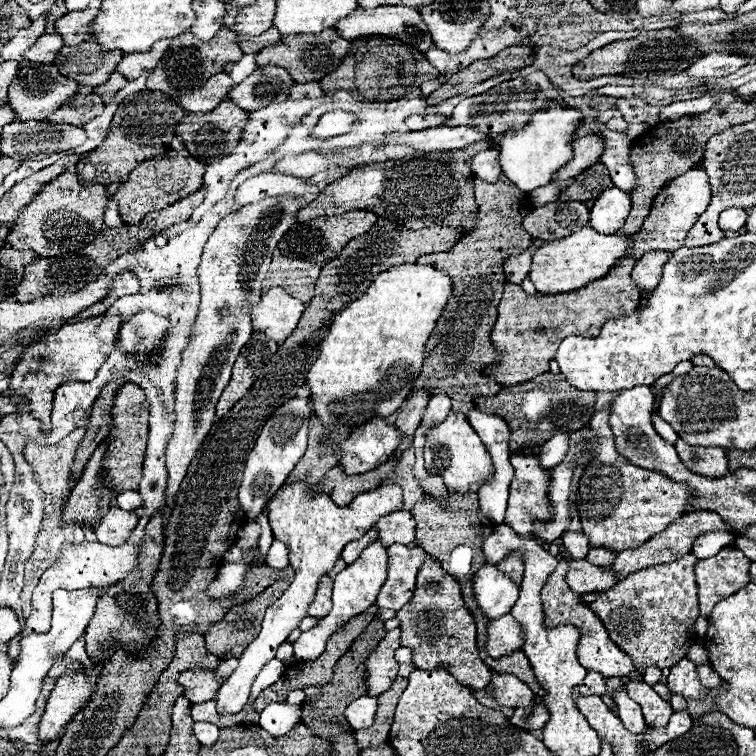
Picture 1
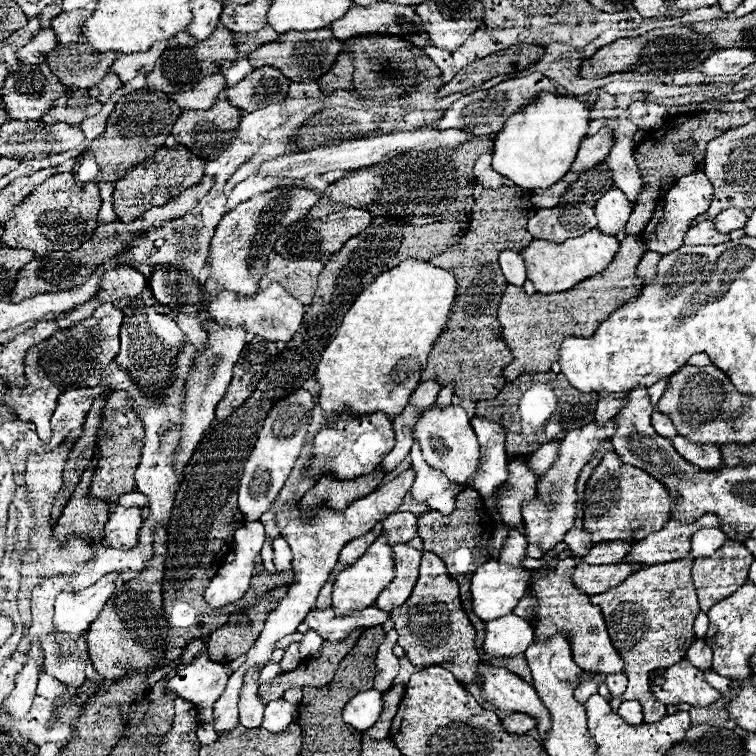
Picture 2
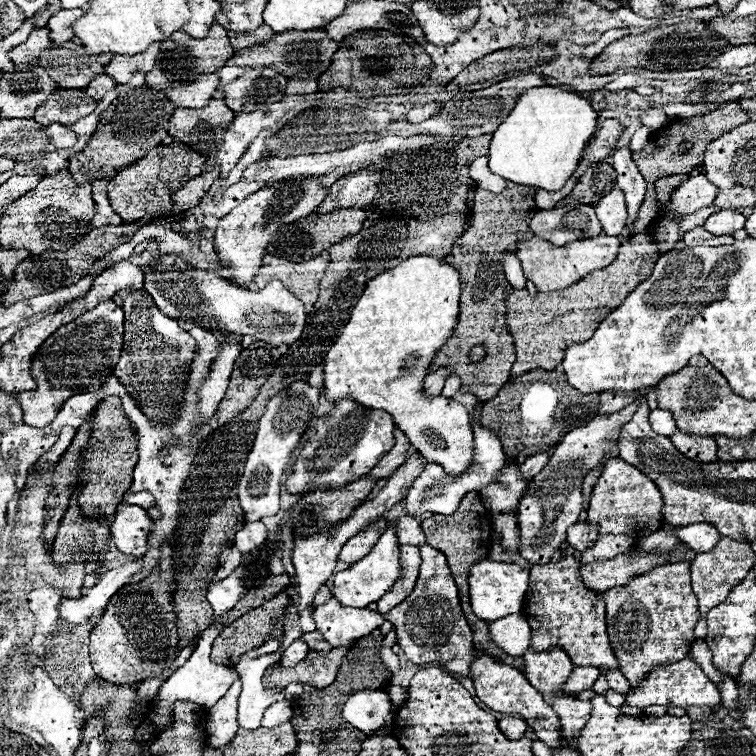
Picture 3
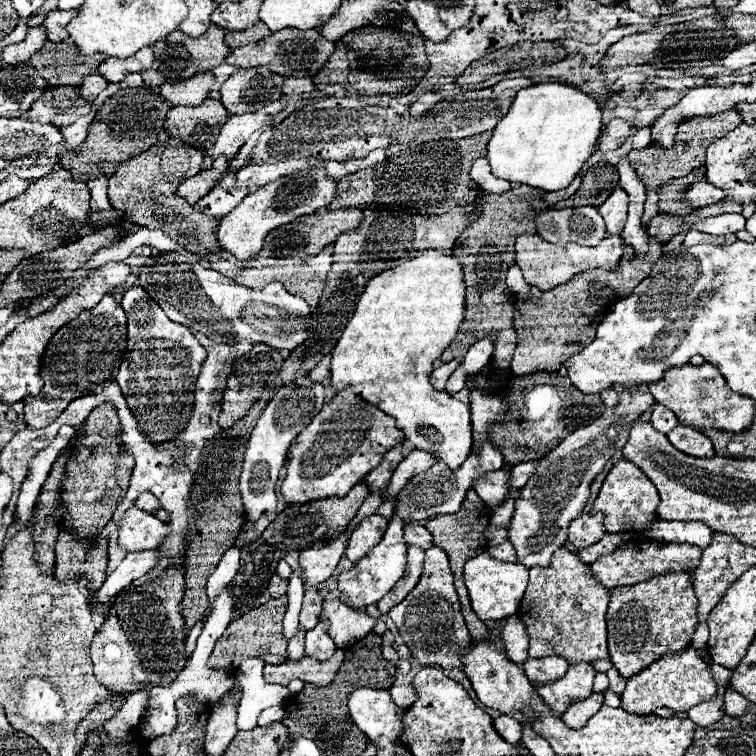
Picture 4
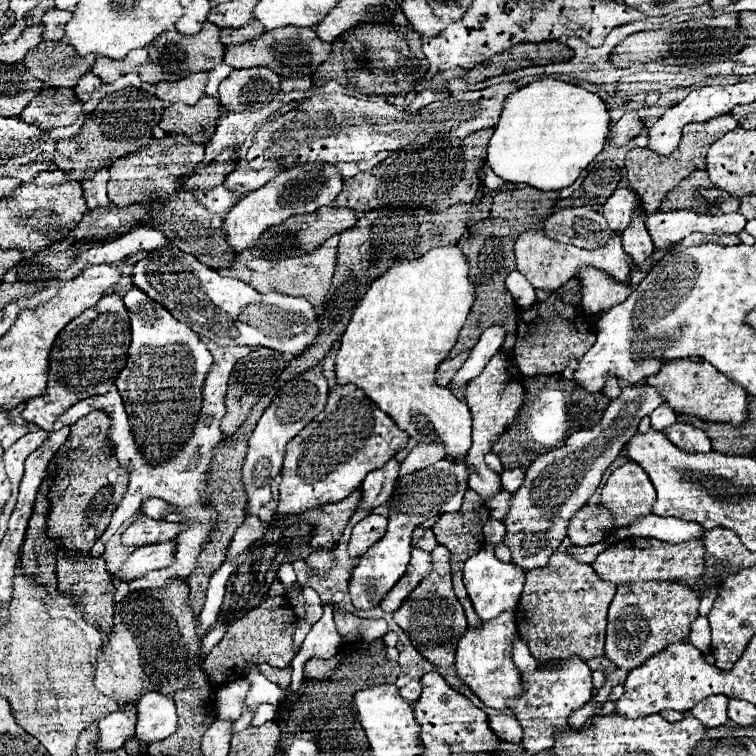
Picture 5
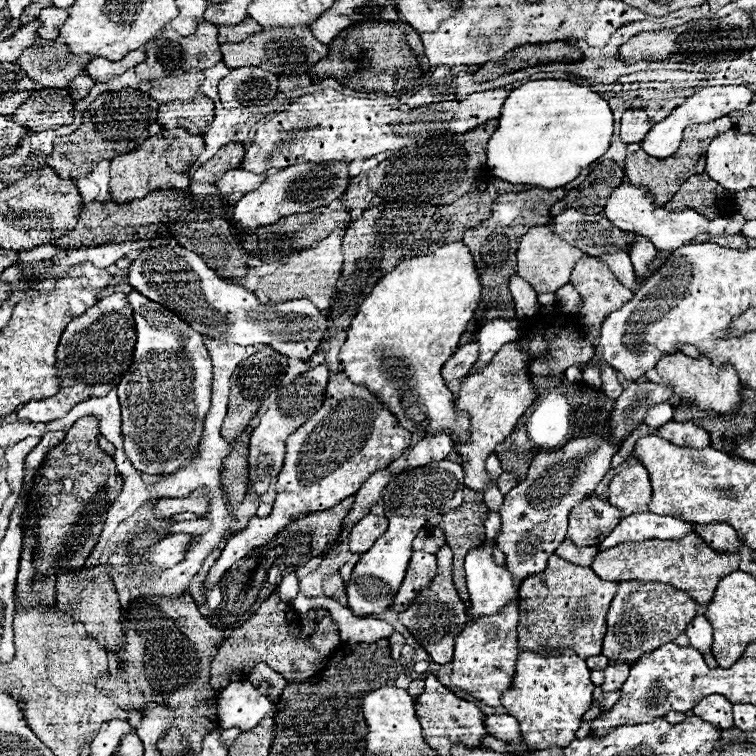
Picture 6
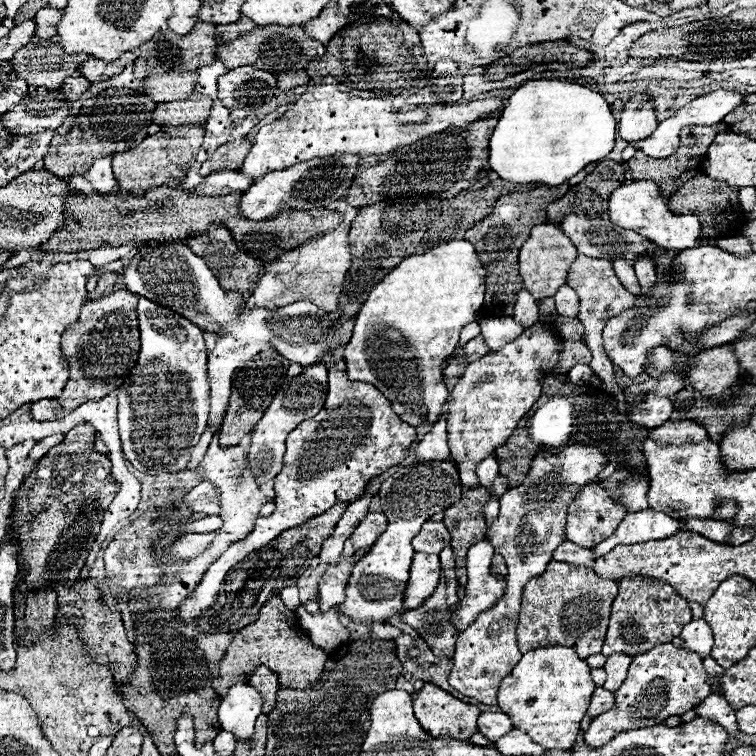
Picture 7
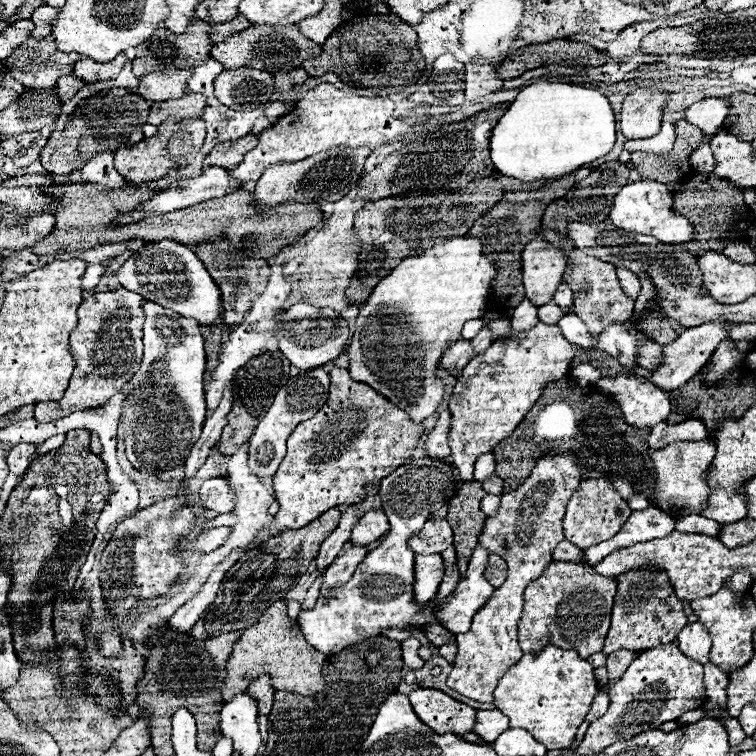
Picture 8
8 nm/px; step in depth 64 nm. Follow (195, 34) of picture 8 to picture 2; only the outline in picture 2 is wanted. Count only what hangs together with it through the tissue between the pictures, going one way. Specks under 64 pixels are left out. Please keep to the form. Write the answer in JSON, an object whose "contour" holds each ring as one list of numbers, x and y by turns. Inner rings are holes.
{"contour":[[218,26,208,40,196,40,186,32,178,32,174,38,168,40,164,54,158,58,154,70,146,76,146,84,152,90,160,90,168,94,184,92,186,88,192,88,202,76,220,72,226,60,236,60,236,58,238,58,238,52,232,44,232,32,222,26]]}

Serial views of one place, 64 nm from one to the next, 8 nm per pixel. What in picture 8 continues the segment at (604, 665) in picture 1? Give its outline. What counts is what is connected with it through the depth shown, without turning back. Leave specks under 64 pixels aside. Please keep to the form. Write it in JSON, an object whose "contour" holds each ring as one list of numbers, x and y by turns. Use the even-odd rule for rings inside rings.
{"contour":[[550,562,544,574,530,582,524,592,524,612,518,624,522,652,540,652,548,644,564,650,576,650,580,658,602,652,610,628,614,594,616,580,596,574,594,568,574,562]]}

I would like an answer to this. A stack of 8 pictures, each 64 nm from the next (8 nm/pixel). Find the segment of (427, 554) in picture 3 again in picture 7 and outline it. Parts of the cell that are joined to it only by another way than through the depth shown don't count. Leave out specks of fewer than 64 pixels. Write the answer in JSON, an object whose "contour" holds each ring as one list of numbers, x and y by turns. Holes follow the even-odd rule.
{"contour":[[450,546,440,552,440,564,442,564,442,576,440,576,440,582,438,582,434,594,420,608,406,612,402,616,402,622,410,624,414,630,418,630,418,634,426,640,426,644,432,648,432,652,436,656,450,658,454,654,454,644,456,644,456,636,458,636,458,632,454,630,454,626,450,622,450,606,454,606,458,602,458,580,456,580,456,568,454,568,454,552]]}

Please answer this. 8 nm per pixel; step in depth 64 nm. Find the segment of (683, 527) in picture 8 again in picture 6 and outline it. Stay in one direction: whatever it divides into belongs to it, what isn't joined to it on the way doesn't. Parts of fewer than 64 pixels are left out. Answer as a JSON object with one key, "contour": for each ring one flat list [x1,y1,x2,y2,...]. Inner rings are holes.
{"contour":[[726,522,694,524,694,532,702,536,718,552,736,552,740,546,740,540,736,538,736,530]]}

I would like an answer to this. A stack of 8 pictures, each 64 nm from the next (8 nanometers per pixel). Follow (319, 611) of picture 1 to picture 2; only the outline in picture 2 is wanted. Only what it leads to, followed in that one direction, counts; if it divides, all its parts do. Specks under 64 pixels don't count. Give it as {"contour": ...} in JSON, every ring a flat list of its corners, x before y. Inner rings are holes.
{"contour":[[328,580,328,582,322,586,322,590,320,590,320,594,318,594,318,600,316,600,316,610,328,608,330,604,332,604,332,580]]}

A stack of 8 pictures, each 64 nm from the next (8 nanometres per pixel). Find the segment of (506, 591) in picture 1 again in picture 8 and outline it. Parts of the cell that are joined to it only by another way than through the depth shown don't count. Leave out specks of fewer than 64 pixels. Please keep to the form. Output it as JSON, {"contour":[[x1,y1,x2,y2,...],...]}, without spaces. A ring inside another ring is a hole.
{"contour":[[476,548,466,574,460,578,454,592,432,610,434,620,438,620,452,634,468,632,474,612,478,612,494,592,494,586,490,586,484,578,486,560,488,552,484,548]]}

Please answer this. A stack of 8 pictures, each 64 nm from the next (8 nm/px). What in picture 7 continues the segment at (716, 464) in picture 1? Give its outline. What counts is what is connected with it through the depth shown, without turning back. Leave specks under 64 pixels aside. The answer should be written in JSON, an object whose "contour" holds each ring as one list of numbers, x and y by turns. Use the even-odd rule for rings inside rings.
{"contour":[[692,420,684,422,666,422,654,430,650,430,650,438,658,444,686,444,686,442,702,442,708,438,704,426]]}

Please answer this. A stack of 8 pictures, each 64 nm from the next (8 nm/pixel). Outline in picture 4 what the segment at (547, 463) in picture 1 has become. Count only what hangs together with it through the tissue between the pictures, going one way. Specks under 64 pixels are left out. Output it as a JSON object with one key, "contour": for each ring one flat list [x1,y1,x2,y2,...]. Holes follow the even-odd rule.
{"contour":[[530,460,530,462,524,462,524,464,518,464,518,466,514,466,514,468,510,470,508,486,510,486,512,490,520,490,520,488,526,484,526,480,530,478,530,474,534,472,534,466,536,466,536,462,538,462,538,460]]}

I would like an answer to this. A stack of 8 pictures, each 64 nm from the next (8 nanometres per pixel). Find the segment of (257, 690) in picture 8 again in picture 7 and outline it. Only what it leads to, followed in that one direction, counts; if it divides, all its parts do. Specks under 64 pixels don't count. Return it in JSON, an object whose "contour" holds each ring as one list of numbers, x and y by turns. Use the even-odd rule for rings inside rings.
{"contour":[[258,668,248,684,252,688,256,688,260,692,260,696,264,698,264,714,268,714,274,706,274,698,278,692,278,678,274,676,274,672,268,668]]}

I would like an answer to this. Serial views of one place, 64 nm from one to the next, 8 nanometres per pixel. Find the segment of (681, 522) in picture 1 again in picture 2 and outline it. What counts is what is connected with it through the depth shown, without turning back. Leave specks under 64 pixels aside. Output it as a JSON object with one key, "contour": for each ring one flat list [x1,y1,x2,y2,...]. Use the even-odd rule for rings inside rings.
{"contour":[[706,514,694,524,682,524,670,520,664,524,662,530,636,542,624,560,636,560,646,566,654,566,654,564,686,558,690,554,692,532,696,532,698,528,712,528,712,526,714,528,718,526,718,518,714,514]]}

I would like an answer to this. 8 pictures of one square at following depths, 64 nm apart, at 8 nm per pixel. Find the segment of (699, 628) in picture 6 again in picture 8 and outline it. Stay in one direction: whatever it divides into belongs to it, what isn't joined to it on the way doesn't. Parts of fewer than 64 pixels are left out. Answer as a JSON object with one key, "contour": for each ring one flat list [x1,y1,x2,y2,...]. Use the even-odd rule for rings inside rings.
{"contour":[[694,622,694,624,688,624,680,630,678,634,678,648,690,656,692,660,700,662,700,664,706,664,710,662,708,654,710,654,710,636,708,632,704,630,704,626,700,622]]}

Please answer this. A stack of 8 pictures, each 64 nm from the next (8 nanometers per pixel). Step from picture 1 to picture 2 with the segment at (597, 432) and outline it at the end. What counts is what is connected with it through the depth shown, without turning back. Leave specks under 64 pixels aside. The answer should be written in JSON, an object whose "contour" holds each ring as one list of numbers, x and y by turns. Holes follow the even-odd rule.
{"contour":[[606,396,598,400,598,408,596,408,596,424,606,424,610,418,614,418,620,408,626,406,624,398,614,398,614,396],[614,452,604,454,600,466,588,480,584,498,584,526,592,532,594,544,610,540,638,542,660,530,670,520,670,508,676,504,656,478,636,466,624,464]]}

